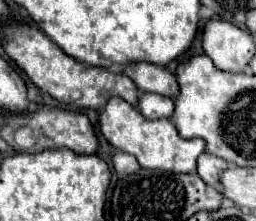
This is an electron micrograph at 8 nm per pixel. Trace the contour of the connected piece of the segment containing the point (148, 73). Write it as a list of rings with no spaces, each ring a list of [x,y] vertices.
[[[128,64],[126,76],[130,76],[142,92],[156,92],[168,98],[176,98],[180,90],[176,76],[156,64]]]

